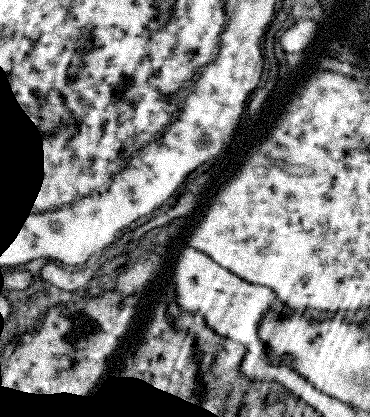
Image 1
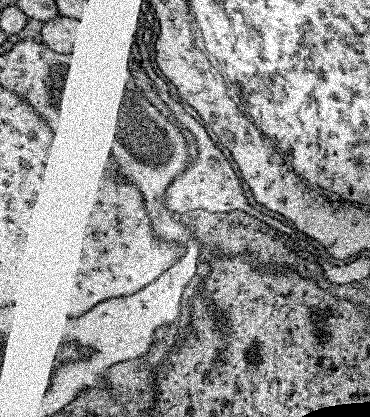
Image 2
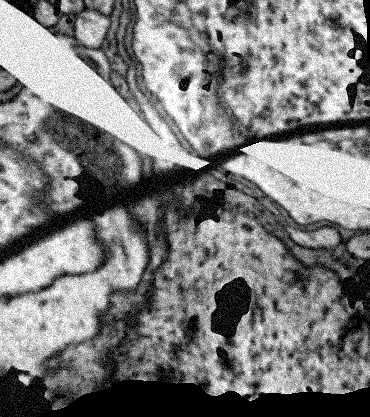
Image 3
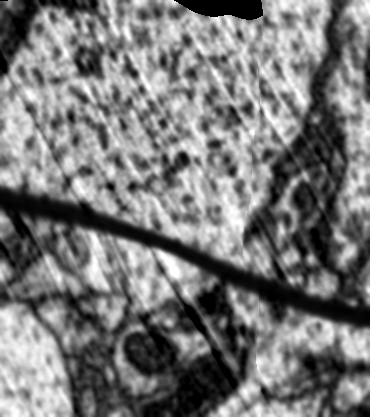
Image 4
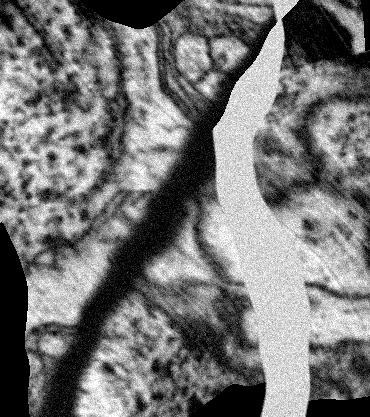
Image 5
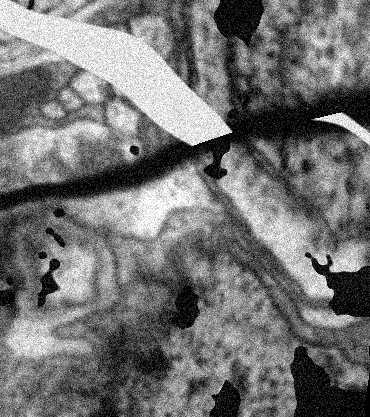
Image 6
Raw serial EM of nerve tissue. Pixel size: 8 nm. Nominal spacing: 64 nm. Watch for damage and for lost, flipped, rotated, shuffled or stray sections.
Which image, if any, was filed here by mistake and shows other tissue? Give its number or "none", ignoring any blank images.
4

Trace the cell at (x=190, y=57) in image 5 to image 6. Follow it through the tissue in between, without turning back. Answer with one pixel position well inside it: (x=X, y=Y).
(x=152, y=34)

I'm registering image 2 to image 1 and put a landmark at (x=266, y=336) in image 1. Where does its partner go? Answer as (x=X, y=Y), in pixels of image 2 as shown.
(x=98, y=354)

